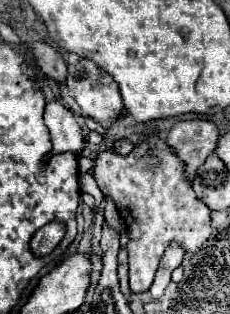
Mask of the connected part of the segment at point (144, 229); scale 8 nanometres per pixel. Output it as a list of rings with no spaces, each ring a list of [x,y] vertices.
[[[158,132],[146,140],[134,144],[134,150],[126,156],[114,150],[100,152],[94,160],[92,176],[98,188],[108,196],[128,226],[128,266],[130,266],[130,290],[134,294],[150,290],[158,262],[164,256],[166,246],[178,244],[184,252],[194,254],[212,234],[210,208],[196,196],[192,182],[186,176],[186,164],[180,160],[174,148],[168,146]]]

